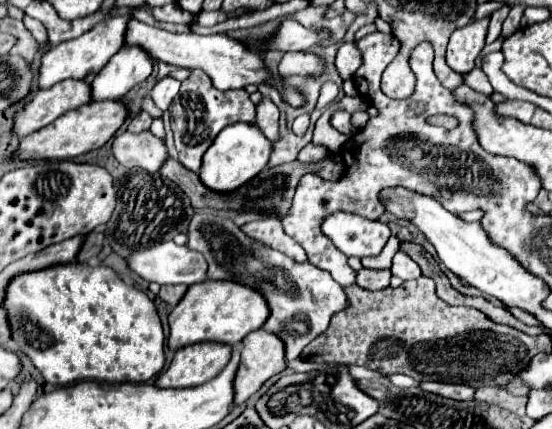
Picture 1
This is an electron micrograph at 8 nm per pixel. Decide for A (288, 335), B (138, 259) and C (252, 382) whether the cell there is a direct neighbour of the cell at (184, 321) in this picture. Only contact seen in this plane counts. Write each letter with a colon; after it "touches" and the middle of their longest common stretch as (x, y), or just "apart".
A: touches (250, 287)
B: touches (196, 283)
C: touches (250, 331)

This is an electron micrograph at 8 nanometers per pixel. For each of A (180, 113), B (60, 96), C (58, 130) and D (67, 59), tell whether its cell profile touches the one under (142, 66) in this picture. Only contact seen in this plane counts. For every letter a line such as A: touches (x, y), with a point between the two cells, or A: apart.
A: apart
B: touches (91, 91)
C: touches (106, 99)
D: touches (111, 57)

